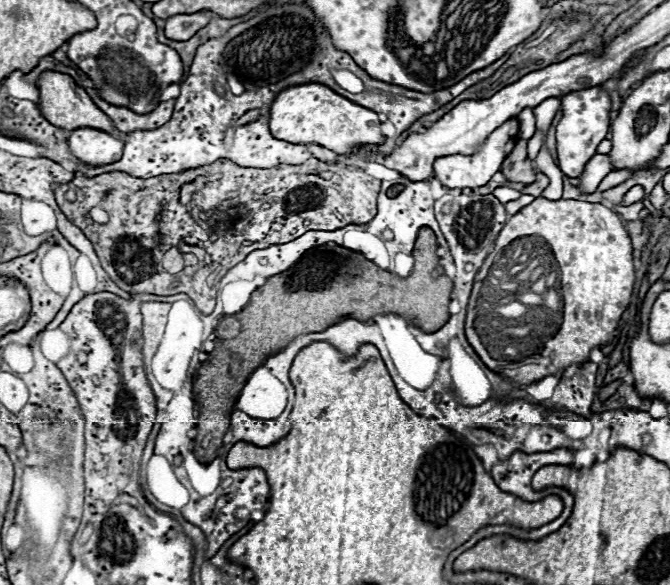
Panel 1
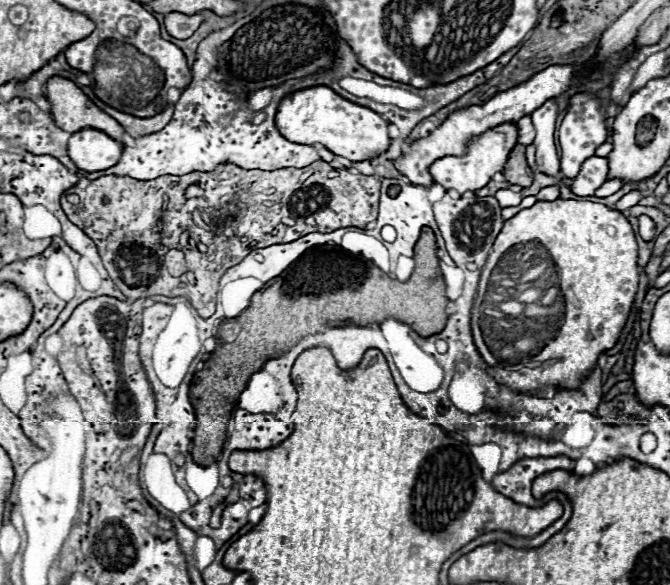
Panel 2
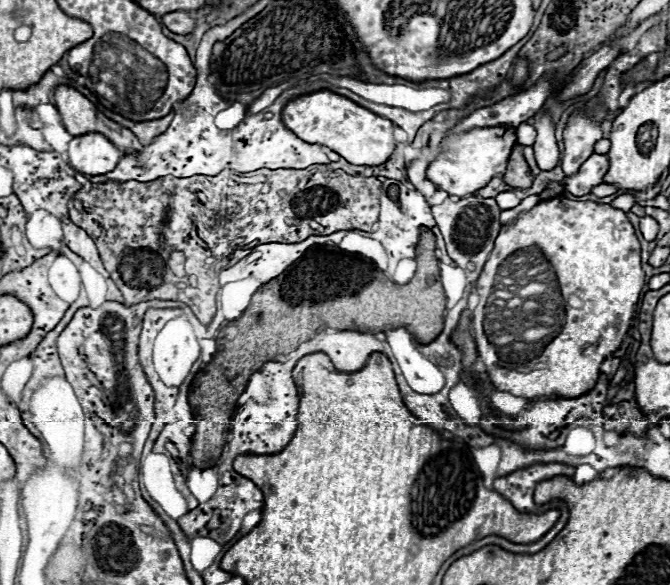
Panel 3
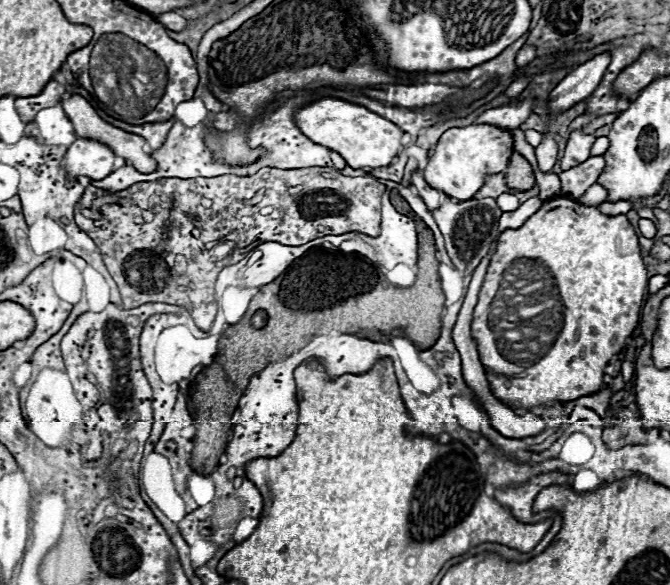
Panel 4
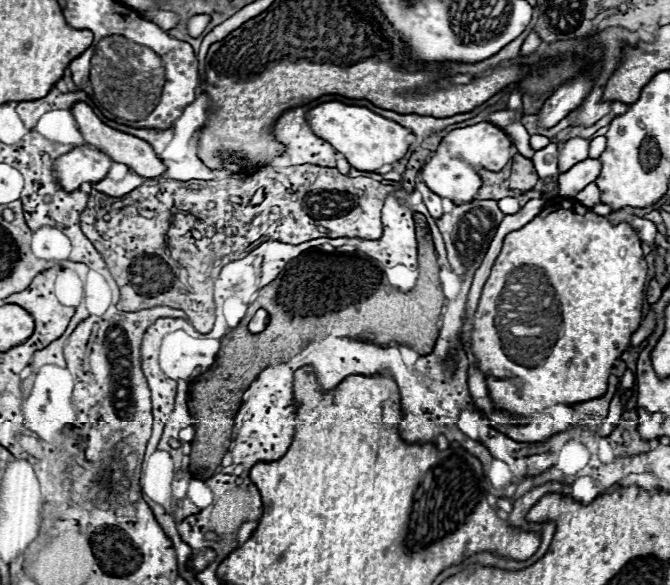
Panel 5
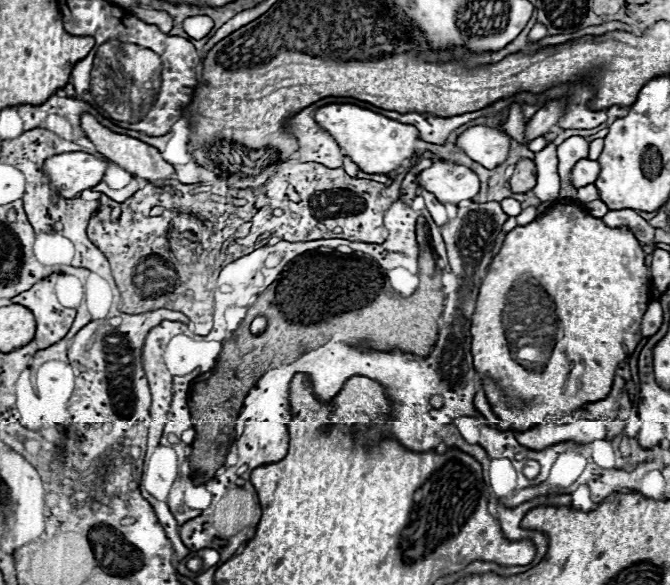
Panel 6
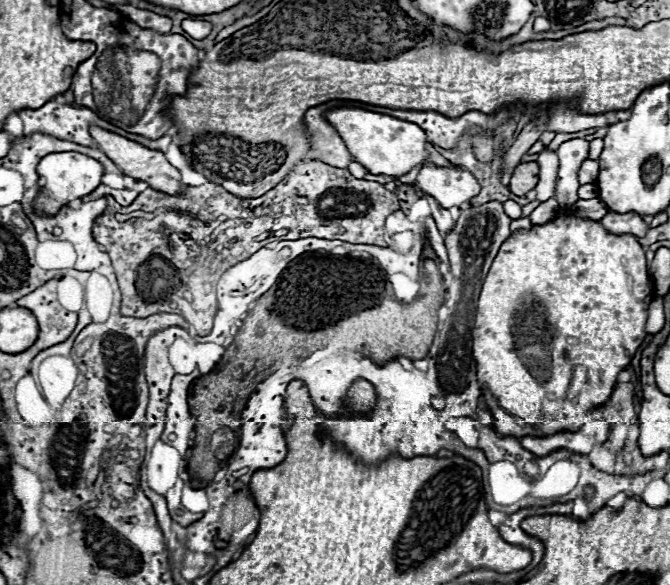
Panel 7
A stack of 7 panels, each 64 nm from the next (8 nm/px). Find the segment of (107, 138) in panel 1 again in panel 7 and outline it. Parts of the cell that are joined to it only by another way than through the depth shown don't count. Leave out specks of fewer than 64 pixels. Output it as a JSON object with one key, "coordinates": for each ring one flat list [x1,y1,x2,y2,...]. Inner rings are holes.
{"coordinates":[[78,152,48,154,38,164,38,176,44,178,44,186,42,186,40,194,34,198,32,210,36,214,46,214,46,216,58,214,62,210,62,206,66,206,68,202,72,202,76,198,84,198,86,194,94,192,100,186,102,174,104,174,102,164,94,158,90,158,90,156,84,156,84,154,78,154]]}

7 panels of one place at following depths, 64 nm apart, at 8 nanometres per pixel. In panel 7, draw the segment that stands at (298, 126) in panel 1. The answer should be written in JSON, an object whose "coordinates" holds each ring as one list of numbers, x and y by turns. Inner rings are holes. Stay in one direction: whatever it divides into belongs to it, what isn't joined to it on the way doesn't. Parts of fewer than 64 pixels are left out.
{"coordinates":[[336,108,326,112,326,118,344,138,354,160,366,166,372,174,400,178,406,176,412,168,424,166,430,158,430,152,426,150,428,146,426,132,414,122,406,122,378,112,368,112,362,108]]}

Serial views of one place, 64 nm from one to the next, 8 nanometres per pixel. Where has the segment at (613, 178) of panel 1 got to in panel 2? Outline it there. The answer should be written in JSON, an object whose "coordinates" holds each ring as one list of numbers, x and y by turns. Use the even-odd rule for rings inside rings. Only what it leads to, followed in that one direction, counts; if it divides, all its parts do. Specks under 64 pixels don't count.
{"coordinates":[[606,180,606,182,594,192,594,196,598,196,598,198,606,198,606,196,614,194,614,192,620,190,620,188,622,188,622,180]]}

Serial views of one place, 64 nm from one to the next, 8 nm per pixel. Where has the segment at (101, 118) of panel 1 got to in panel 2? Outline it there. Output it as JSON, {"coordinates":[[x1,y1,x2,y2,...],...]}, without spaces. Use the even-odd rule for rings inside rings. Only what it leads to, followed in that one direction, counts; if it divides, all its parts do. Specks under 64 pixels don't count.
{"coordinates":[[54,76,48,80,46,90,46,98,52,106,52,118,62,130,76,134,80,130,94,128,124,144,124,128,112,116,102,112,74,82]]}

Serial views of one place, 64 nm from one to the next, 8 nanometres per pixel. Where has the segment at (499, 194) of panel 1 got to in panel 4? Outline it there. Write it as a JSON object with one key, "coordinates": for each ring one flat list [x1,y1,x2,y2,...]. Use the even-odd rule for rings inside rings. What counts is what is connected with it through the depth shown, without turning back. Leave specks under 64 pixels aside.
{"coordinates":[[502,194,496,200,498,200,498,206,500,206,502,212,514,212,520,206,520,202,518,202,518,198,514,194]]}

